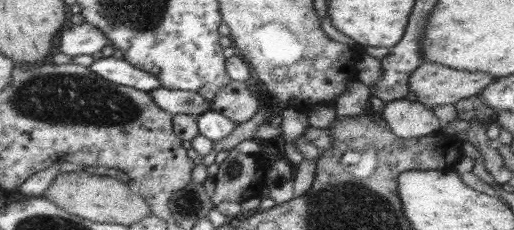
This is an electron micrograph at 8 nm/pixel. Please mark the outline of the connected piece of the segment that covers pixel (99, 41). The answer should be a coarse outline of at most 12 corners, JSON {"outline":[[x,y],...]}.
{"outline":[[89,24],[59,32],[55,50],[67,56],[95,54],[110,40]]}

